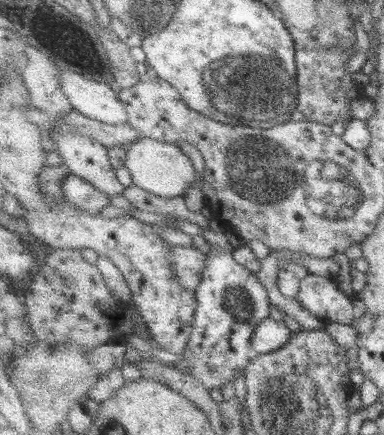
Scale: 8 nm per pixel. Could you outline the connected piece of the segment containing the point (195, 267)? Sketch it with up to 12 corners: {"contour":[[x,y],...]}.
{"contour":[[180,247],[174,272],[188,290],[206,277],[209,255],[203,248]]}

